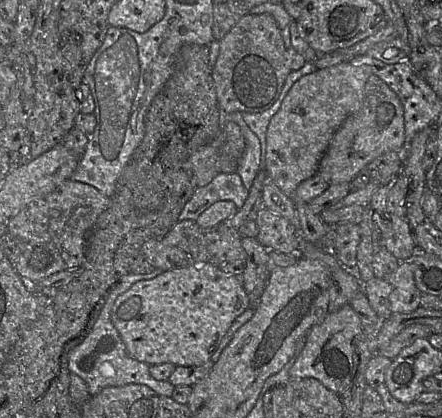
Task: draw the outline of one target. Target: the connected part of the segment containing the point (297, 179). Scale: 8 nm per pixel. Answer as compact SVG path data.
M343 62L304 75L291 86L269 122L266 131L265 172L267 179L294 202L302 240L318 244L327 233L328 226L319 215L312 212L308 203L296 198L296 188L317 173L335 132L348 116L362 107L365 83L371 74L371 66L355 66L351 62Z

